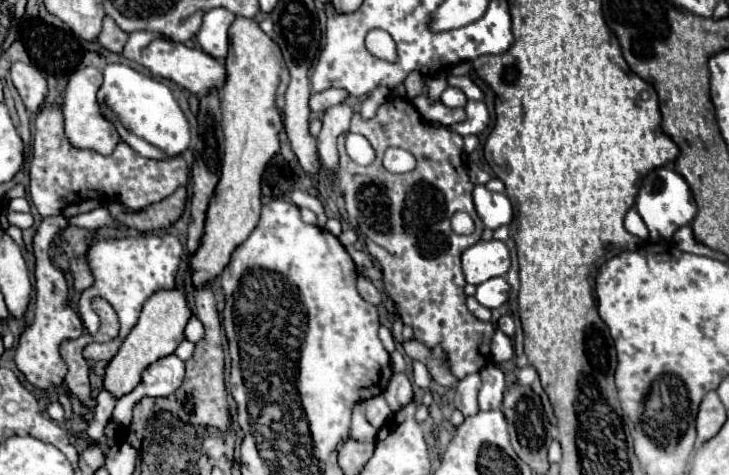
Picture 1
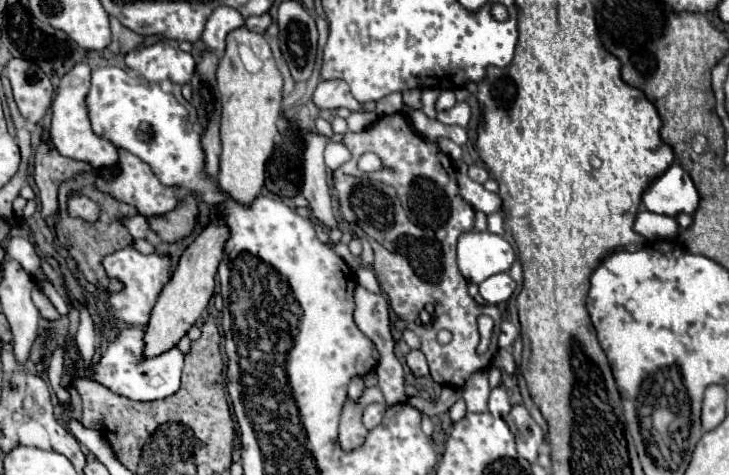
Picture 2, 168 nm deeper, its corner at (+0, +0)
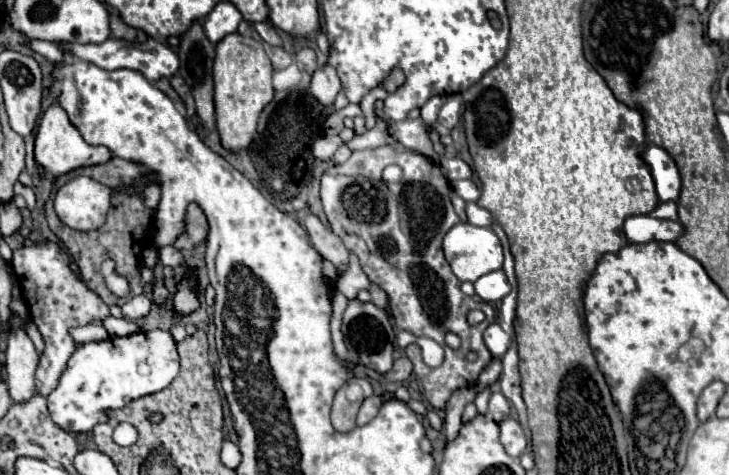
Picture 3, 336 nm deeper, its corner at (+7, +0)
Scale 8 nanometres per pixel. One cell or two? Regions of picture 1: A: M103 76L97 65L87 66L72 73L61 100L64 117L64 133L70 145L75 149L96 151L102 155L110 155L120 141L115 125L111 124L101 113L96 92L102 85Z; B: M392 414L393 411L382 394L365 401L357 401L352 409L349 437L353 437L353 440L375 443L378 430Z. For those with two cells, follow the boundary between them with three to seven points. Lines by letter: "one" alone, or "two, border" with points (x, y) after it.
A: one
B: two, border (365, 401), (365, 418), (377, 430)

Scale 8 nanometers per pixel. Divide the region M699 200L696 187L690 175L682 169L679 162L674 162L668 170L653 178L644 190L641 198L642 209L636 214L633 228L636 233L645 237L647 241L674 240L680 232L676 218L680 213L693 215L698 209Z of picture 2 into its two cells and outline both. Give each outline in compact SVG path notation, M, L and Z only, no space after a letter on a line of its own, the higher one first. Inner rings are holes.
M674 162L668 170L653 178L641 198L643 210L667 217L677 217L680 213L693 215L698 205L694 182L679 162Z
M643 209L636 214L633 228L636 233L645 237L647 241L674 240L680 232L675 217L658 215Z

